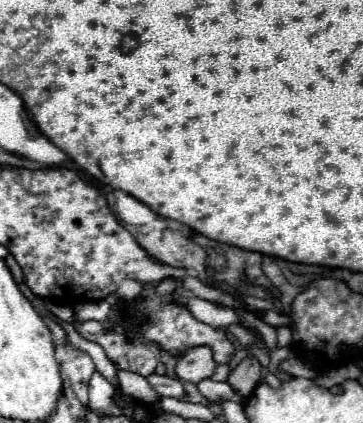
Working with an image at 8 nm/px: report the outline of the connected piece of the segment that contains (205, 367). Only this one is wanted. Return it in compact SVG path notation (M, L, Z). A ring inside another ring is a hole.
M207 346L191 348L179 358L175 372L181 380L189 380L195 384L205 378L211 378L215 374L215 360L211 350Z

